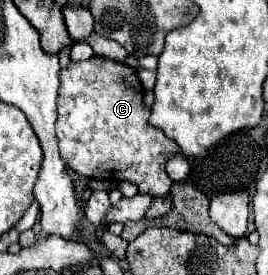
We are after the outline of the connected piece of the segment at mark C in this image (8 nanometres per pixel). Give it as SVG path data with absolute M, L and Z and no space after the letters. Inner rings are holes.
M94 55L88 61L70 61L68 67L60 69L60 95L58 95L56 135L58 135L58 141L60 141L60 157L62 157L64 165L66 165L66 169L70 169L70 171L74 171L78 175L84 175L88 179L98 179L98 181L110 181L110 179L112 179L112 183L128 181L128 183L134 183L138 187L138 191L144 193L144 195L152 195L152 197L164 197L164 195L168 195L170 187L172 187L172 181L170 181L170 177L166 173L166 163L168 163L168 159L172 159L172 155L182 155L182 153L176 147L176 143L172 143L170 139L166 139L160 129L156 129L156 127L150 125L148 117L150 117L150 109L144 107L144 89L142 89L142 83L138 79L138 73L130 65L116 63L116 61L110 61L106 57Z

